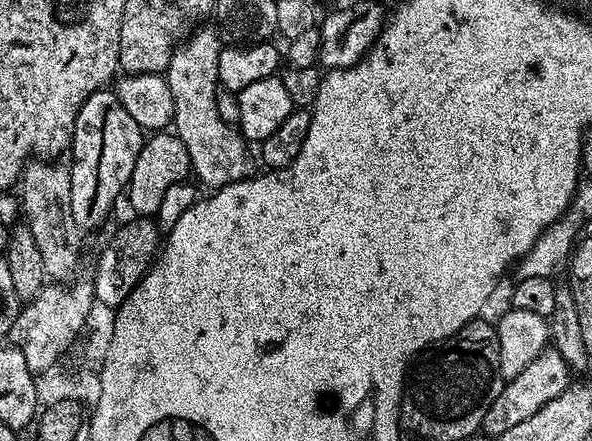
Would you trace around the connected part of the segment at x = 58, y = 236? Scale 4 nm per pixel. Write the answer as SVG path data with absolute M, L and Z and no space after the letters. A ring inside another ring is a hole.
M45 158L30 159L21 171L19 197L24 223L28 224L31 235L39 245L39 254L43 254L46 277L53 282L65 282L77 268L83 232L77 227L75 218L71 218L71 174L64 163L57 163L61 162L50 162Z

